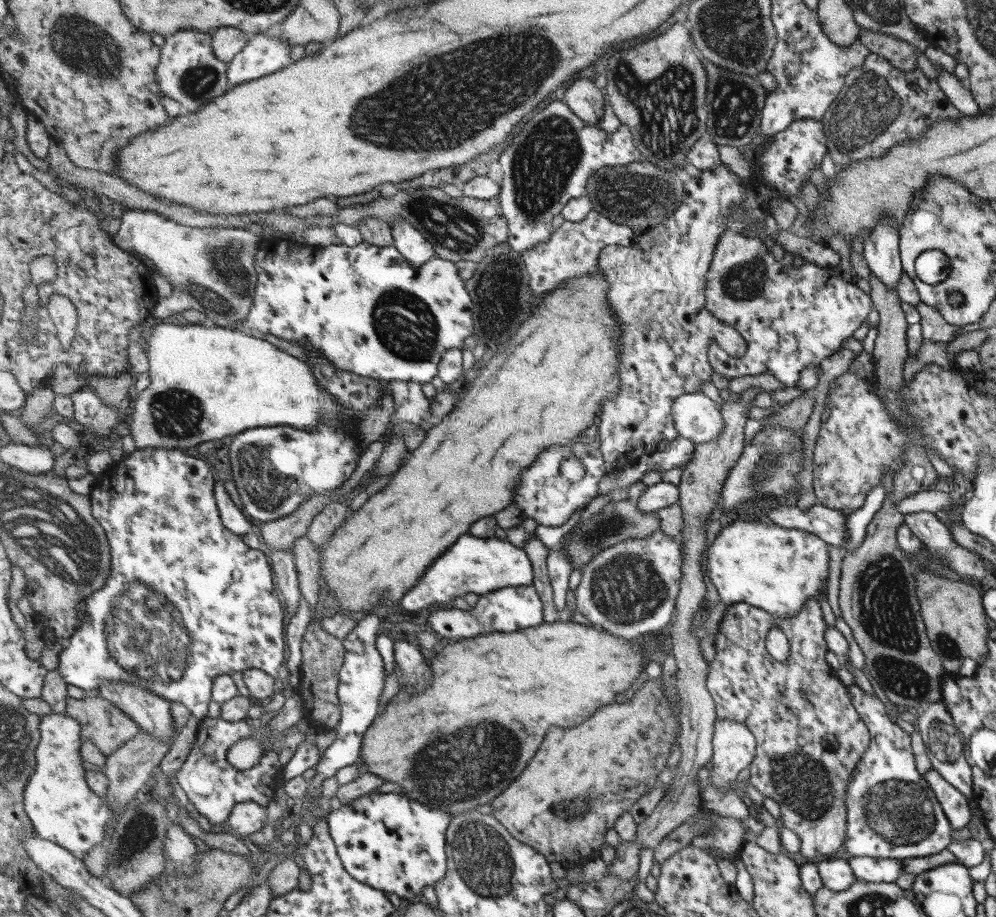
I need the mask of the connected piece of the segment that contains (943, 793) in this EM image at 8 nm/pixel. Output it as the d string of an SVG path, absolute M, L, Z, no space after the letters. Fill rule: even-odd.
M929 769L923 778L931 787L942 813L946 816L952 829L961 830L970 822L970 811L967 798L955 790L936 770Z

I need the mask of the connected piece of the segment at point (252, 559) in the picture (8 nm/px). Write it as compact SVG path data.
M145 448L135 449L127 458L113 463L102 472L90 495L93 516L103 525L106 530L111 552L112 573L107 584L95 592L91 598L80 602L82 620L80 626L72 634L67 646L61 651L59 673L65 679L65 683L72 684L84 691L97 689L101 691L103 683L133 684L147 688L149 692L165 698L167 702L179 702L191 710L192 714L203 722L209 716L209 704L211 704L214 690L214 682L221 674L231 676L233 672L244 673L245 670L263 670L277 681L281 680L289 685L289 668L285 658L285 608L281 604L281 598L275 590L276 582L273 580L273 572L269 570L269 560L259 549L249 548L243 538L226 527L223 522L213 486L216 485L215 476L211 472L211 466L199 458L187 456L181 449L170 448Z

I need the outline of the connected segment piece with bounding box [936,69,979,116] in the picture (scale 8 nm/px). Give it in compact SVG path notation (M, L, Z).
M941 69L941 71L936 71L936 84L938 88L944 92L949 102L951 102L960 114L964 114L965 116L977 114L977 112L979 112L977 103L973 100L965 83L957 80L955 76L950 75L943 69Z

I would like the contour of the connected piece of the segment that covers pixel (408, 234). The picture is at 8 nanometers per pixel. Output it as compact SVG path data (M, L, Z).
M395 219L391 222L395 246L402 253L402 257L415 268L429 262L437 256L433 244L423 236L407 219Z

